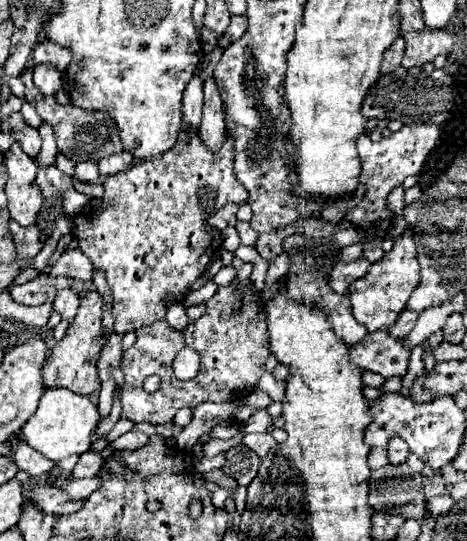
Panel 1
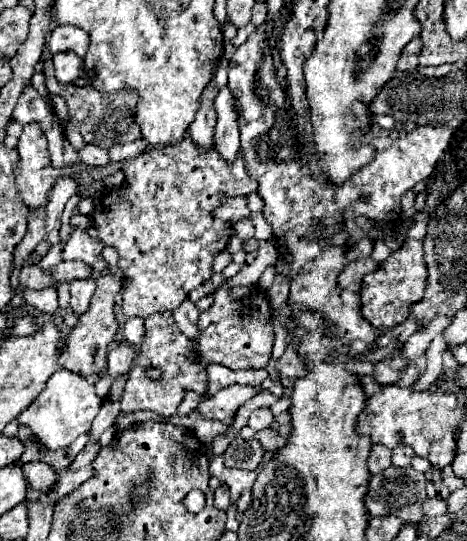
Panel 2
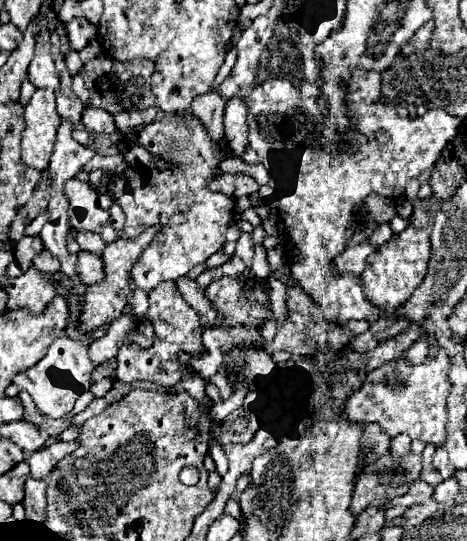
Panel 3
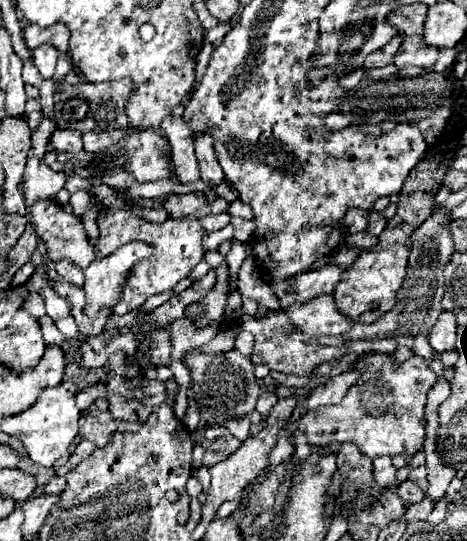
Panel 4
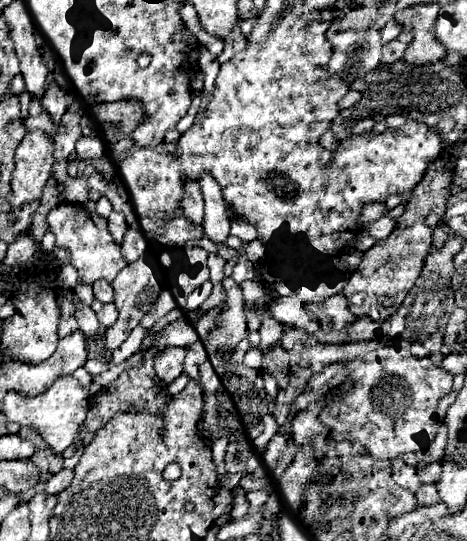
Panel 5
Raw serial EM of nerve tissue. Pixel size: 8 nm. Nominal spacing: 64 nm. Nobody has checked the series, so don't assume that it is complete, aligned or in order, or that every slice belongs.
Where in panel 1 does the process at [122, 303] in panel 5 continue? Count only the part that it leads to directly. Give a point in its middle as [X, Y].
[74, 365]

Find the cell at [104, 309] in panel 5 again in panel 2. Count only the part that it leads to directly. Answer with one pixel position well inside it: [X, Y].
[81, 292]

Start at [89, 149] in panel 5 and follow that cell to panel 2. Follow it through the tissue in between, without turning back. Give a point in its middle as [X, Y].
[92, 155]

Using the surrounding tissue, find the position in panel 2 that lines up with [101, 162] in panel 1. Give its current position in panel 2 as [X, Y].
[118, 149]

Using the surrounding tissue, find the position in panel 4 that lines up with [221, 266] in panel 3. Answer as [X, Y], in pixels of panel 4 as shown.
[197, 287]

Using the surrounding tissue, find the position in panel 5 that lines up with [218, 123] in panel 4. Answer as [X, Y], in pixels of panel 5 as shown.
[220, 146]

